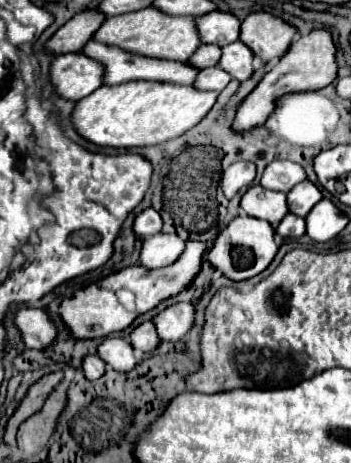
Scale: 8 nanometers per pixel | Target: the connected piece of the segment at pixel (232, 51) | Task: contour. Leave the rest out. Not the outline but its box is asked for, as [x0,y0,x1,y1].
[218,40,254,82]

